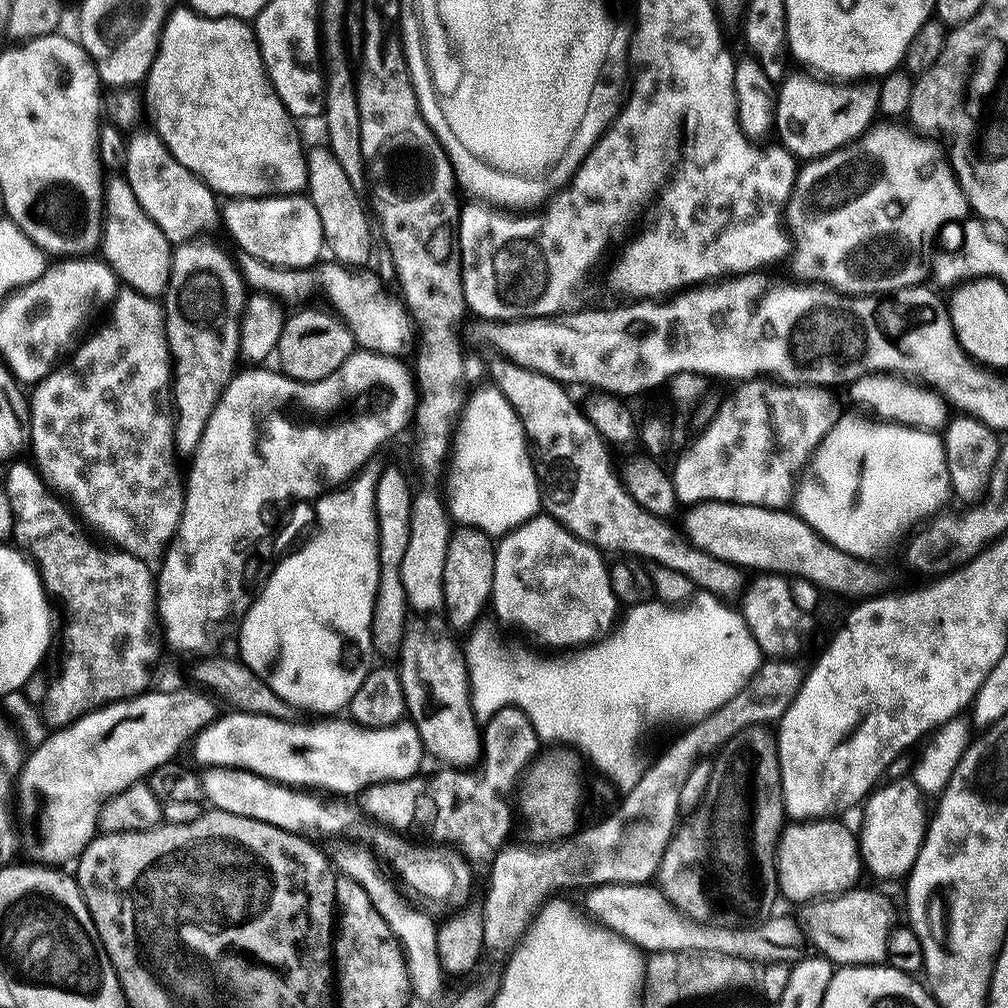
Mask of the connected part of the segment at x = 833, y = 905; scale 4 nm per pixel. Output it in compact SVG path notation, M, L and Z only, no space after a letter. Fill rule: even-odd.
M863 886L831 898L821 898L803 905L798 928L803 939L813 944L815 951L836 966L876 966L886 957L886 942L894 927L892 908L884 896L867 892Z

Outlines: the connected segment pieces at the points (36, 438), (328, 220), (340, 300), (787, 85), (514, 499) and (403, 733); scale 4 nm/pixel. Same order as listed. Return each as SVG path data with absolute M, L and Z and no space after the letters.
M124 290L117 295L111 305L111 312L112 317L109 318L108 325L98 329L88 341L85 339L71 353L72 361L69 364L61 363L35 385L36 390L32 396L30 394L30 447L32 446L32 450L36 454L34 460L39 471L47 477L53 489L67 497L71 507L79 513L85 525L93 524L102 535L109 536L116 543L113 545L117 549L128 552L140 560L152 562L171 544L173 536L176 535L176 528L180 525L180 514L183 507L182 490L176 484L176 474L172 466L172 456L174 457L172 425L174 420L170 415L169 404L172 369L168 355L168 343L164 337L164 309L155 299L143 296L140 292Z
M324 146L314 149L313 152L311 149L306 159L308 162L306 195L312 201L314 210L318 210L327 251L329 253L332 251L333 261L352 270L359 269L359 264L366 263L368 259L371 261L374 256L374 249L372 250L374 224L370 219L369 209L366 204L364 209L364 204L360 201L361 193L352 185L350 178L346 178L346 170L342 170L338 158L334 158L331 150Z
M329 263L328 273L324 276L324 288L328 291L328 296L332 299L331 307L342 317L345 324L352 331L353 341L361 349L370 352L383 352L385 356L399 357L400 351L408 344L408 339L413 339L414 324L405 312L403 307L392 306L387 296L384 294L382 284L375 275L358 276L359 273L350 271L347 267L341 266L339 263Z
M811 75L791 76L778 88L774 132L780 135L779 143L801 161L811 162L847 149L851 140L859 141L873 127L872 119L878 116L878 91L868 85L871 83L825 82Z
M487 387L467 397L454 433L454 460L457 460L457 464L452 500L450 496L450 516L457 525L477 528L490 538L499 538L515 533L519 524L526 523L536 511L541 511L542 489L518 414L496 387Z
M239 710L230 712L229 716L221 715L213 720L201 732L197 732L191 741L190 749L192 748L192 756L197 760L197 765L205 764L203 767L208 770L244 768L247 772L264 776L278 784L299 786L304 790L325 788L328 792L341 792L344 796L355 797L373 784L384 784L388 780L412 779L421 771L420 763L426 760L424 743L420 740L416 725L411 722L402 722L389 729L364 729L348 718L328 718L325 719L328 720L325 724L306 728L290 724L289 719L278 720Z

